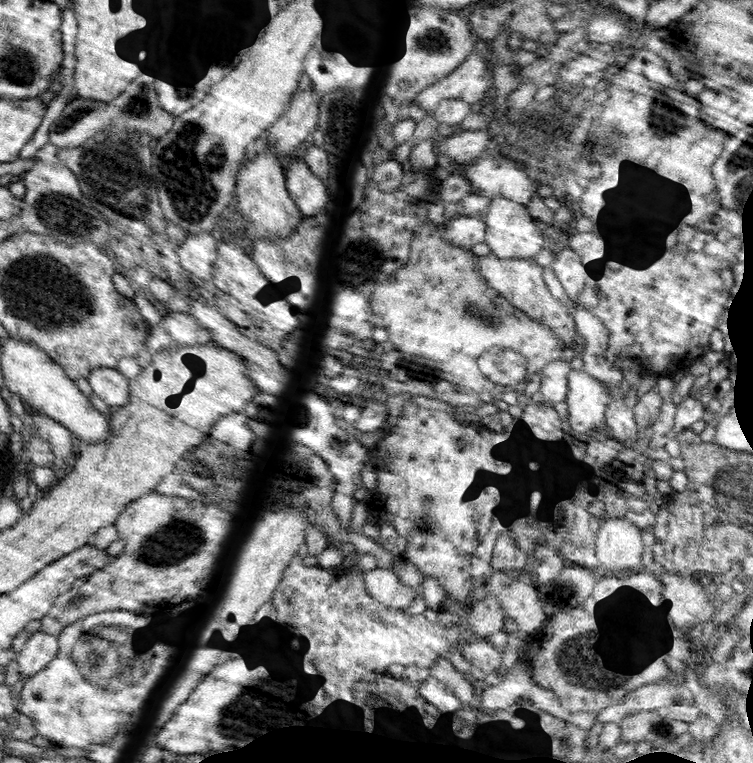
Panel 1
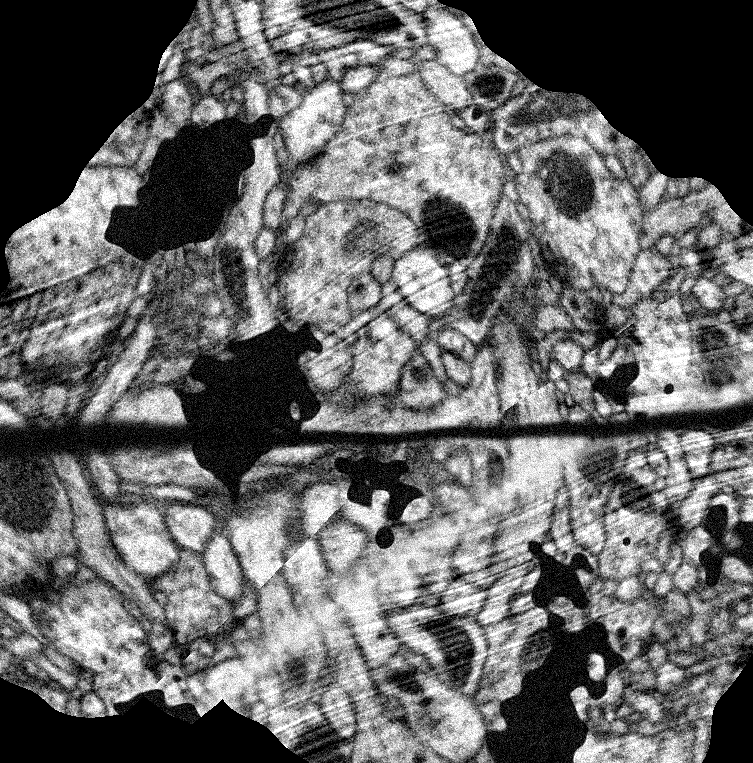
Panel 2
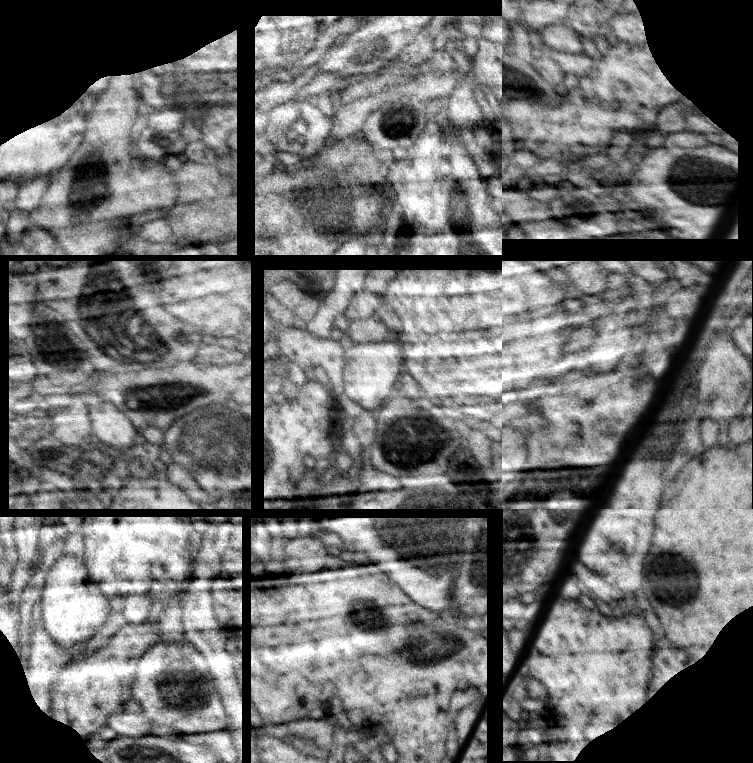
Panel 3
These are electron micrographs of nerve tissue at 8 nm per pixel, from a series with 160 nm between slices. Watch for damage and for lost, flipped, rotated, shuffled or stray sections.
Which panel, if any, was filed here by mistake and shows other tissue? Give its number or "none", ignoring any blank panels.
3

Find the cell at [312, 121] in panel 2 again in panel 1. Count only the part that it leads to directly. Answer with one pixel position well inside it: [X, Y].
[106, 668]

